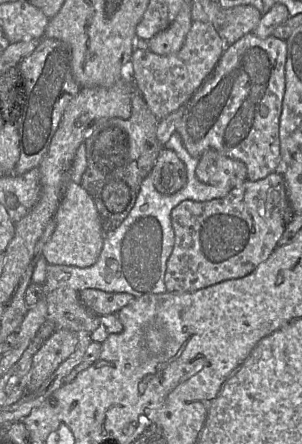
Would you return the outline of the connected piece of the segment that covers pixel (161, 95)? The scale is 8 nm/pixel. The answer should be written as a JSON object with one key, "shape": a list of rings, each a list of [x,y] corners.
{"shape":[[[193,21],[181,49],[173,54],[156,55],[148,49],[134,49],[130,60],[128,82],[140,92],[153,115],[161,120],[184,106],[210,76],[226,49],[218,30],[211,24]]]}

